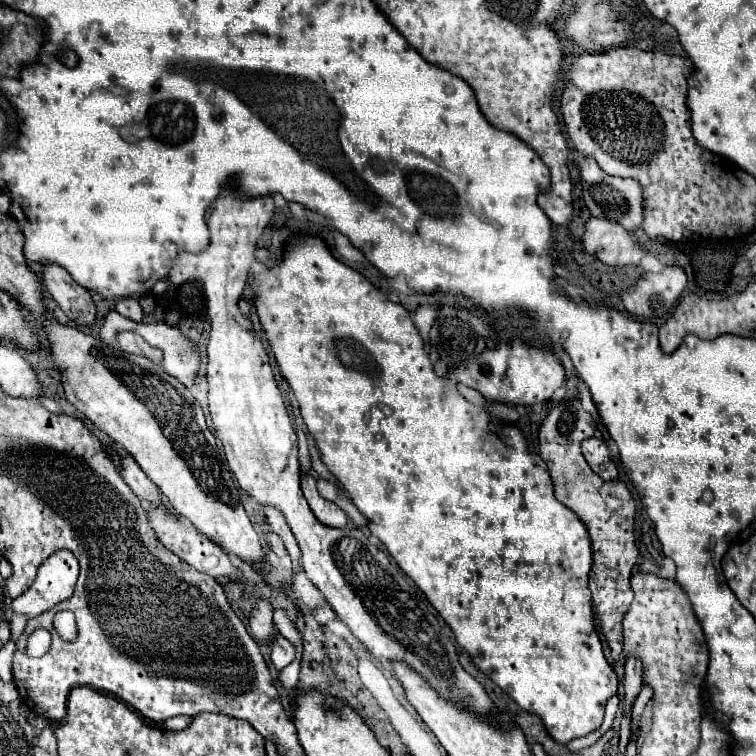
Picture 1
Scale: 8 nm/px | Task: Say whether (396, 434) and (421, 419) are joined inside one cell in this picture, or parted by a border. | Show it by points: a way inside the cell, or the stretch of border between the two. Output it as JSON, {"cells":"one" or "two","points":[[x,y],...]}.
{"cells":"one","points":[[421,421]]}

